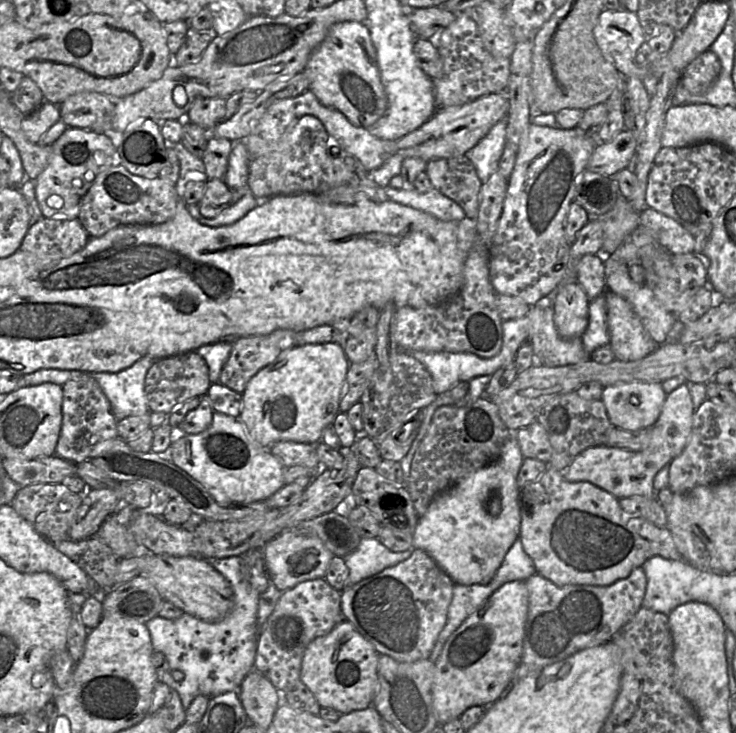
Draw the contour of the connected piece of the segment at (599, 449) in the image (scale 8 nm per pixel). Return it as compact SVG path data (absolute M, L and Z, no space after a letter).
M684 383L667 394L659 418L652 426L651 440L641 451L631 451L606 445L589 447L579 454L562 473L569 482L591 484L621 498L656 498L653 479L657 472L677 457L684 449L692 429L695 408L688 384Z

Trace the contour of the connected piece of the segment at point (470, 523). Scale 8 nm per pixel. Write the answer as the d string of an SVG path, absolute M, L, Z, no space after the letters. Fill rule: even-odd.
M515 433L506 440L499 458L490 465L477 470L454 486L441 492L431 501L426 513L421 516L413 532L413 547L426 551L456 584L488 584L501 566L513 543L520 536L520 506L516 479L523 463ZM492 493L501 497L501 506L493 508Z

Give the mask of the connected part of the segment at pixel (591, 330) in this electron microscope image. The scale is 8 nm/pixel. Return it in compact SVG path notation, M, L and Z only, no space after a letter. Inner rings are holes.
M603 294L589 303L589 323L581 336L581 342L588 355L599 347L609 345L607 308Z

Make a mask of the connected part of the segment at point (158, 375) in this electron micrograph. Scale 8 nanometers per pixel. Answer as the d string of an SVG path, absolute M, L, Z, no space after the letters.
M197 351L156 360L145 378L145 393L151 412L170 414L193 397L207 395L211 382L209 367Z

